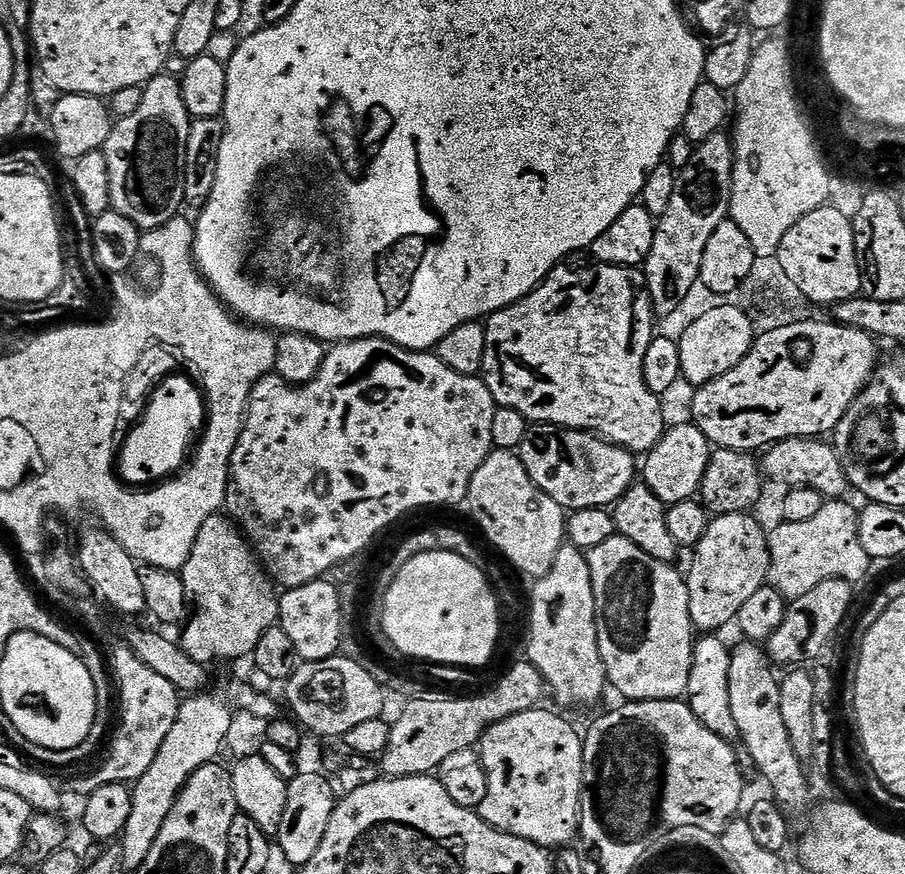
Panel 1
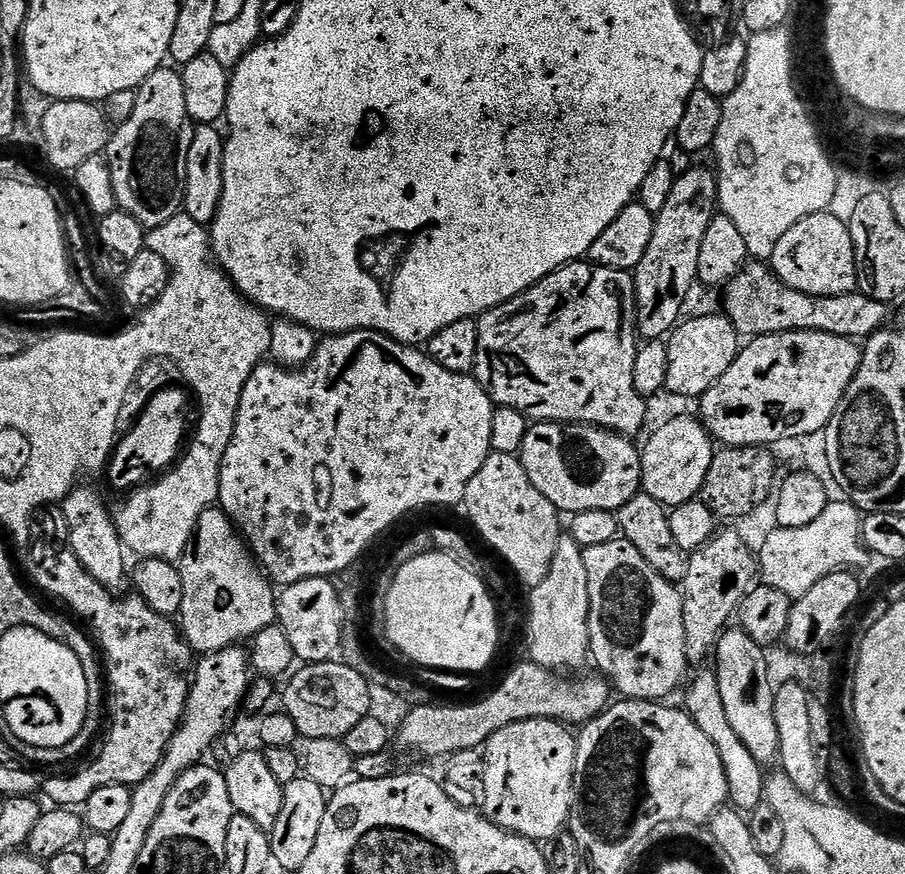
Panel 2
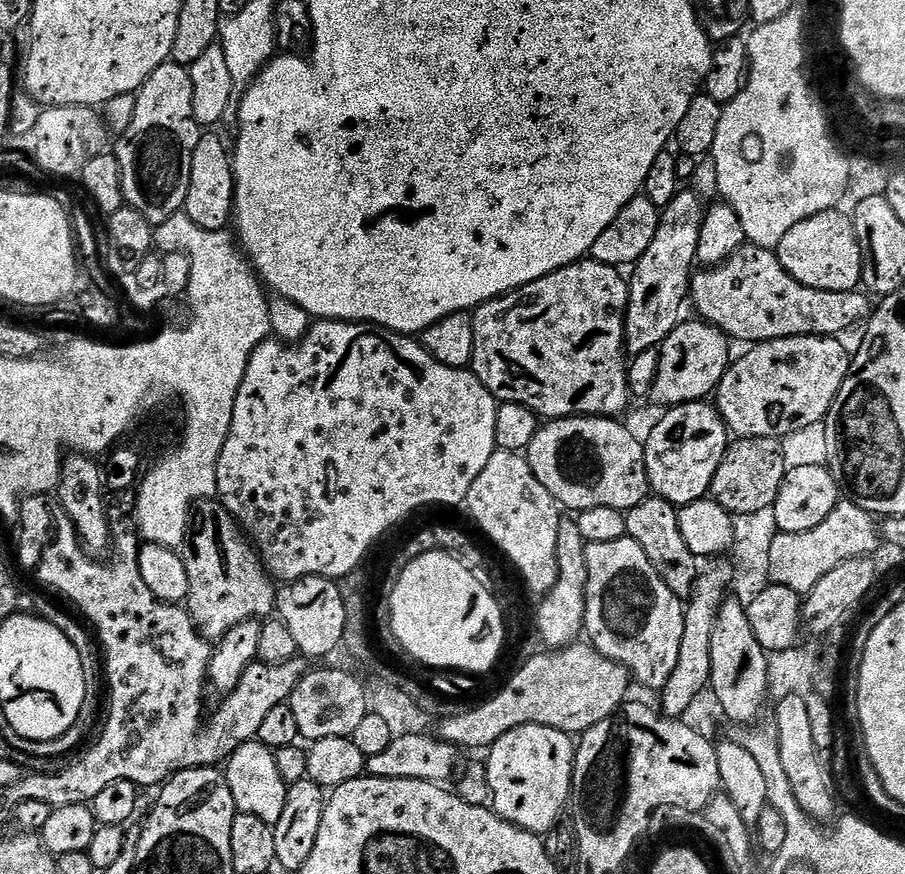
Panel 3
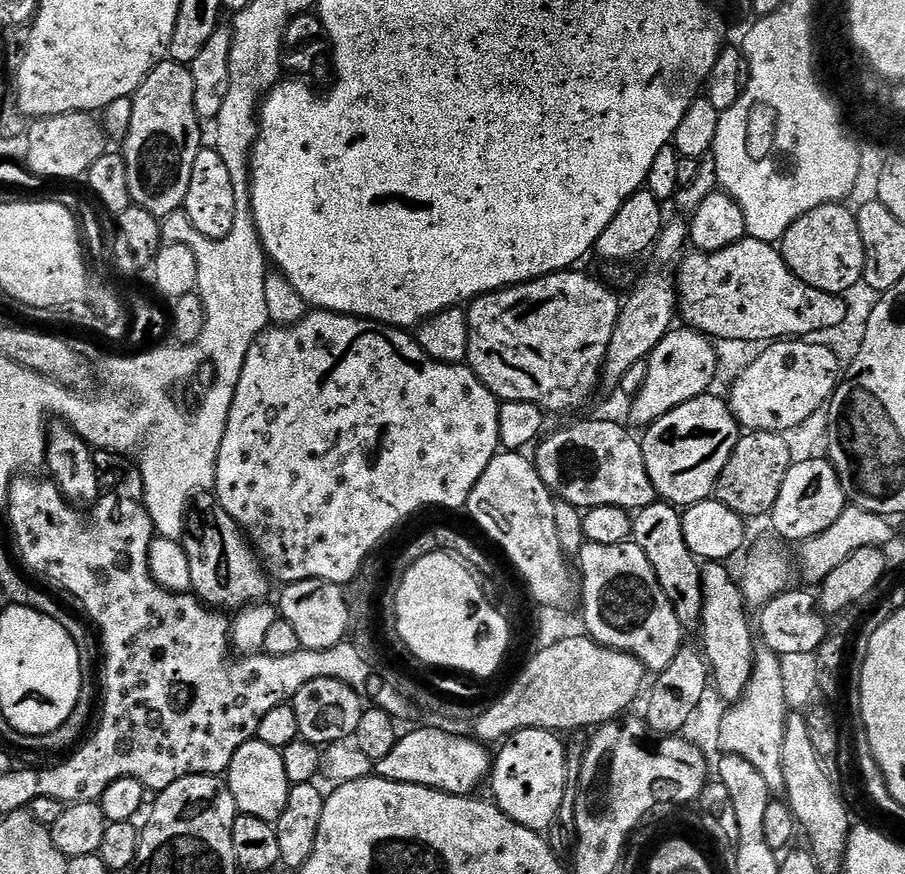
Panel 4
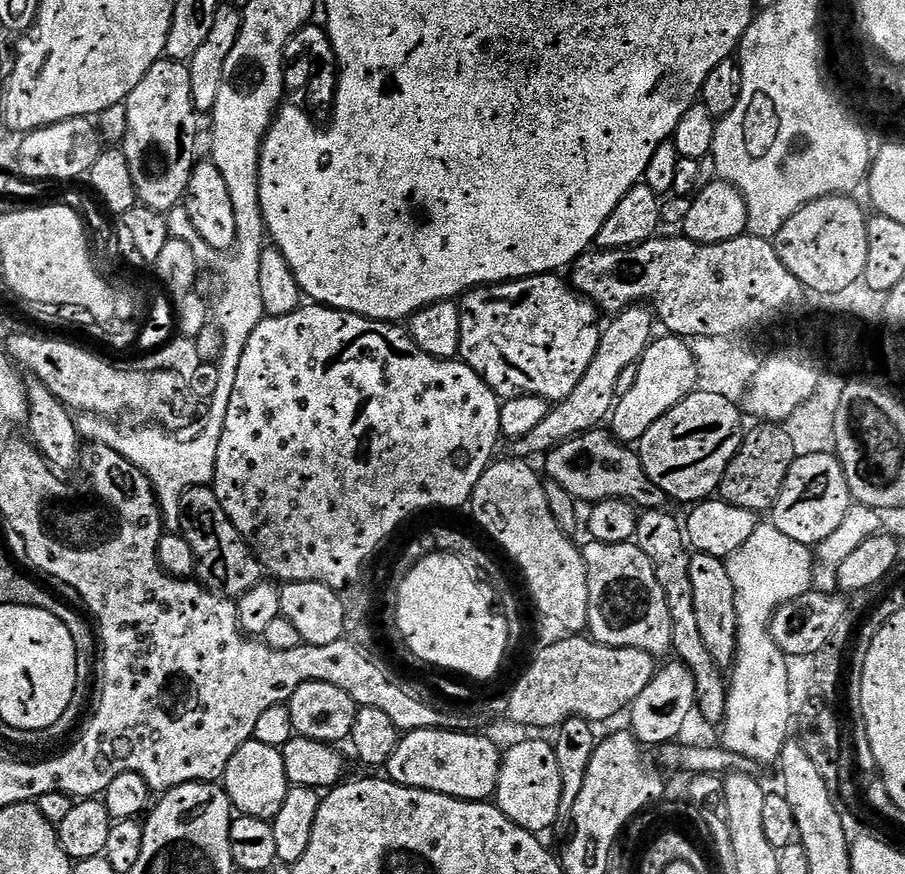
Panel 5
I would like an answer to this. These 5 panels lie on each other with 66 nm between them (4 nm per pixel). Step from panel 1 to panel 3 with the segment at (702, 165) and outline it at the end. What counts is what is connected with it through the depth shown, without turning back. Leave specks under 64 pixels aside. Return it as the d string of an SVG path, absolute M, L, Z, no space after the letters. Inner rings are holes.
M687 190L677 192L661 211L658 234L654 234L654 242L650 242L649 249L633 267L633 274L628 280L624 342L625 351L629 355L635 357L648 349L657 349L681 323L682 308L690 296L705 211L706 204Z

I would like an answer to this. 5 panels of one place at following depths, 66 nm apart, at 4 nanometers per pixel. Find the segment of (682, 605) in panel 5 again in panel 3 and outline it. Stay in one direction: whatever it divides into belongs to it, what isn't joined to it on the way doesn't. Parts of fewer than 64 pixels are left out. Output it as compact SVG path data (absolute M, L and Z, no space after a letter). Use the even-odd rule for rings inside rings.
M652 494L647 500L628 511L626 526L628 527L628 537L634 542L638 542L638 546L642 546L642 550L646 550L646 558L650 558L654 570L658 570L662 582L666 582L666 586L670 586L674 595L688 598L691 597L696 585L698 558L690 550L690 546L686 546L686 538L682 538L682 530L678 526L679 517L677 505L668 500L661 500L659 496Z

